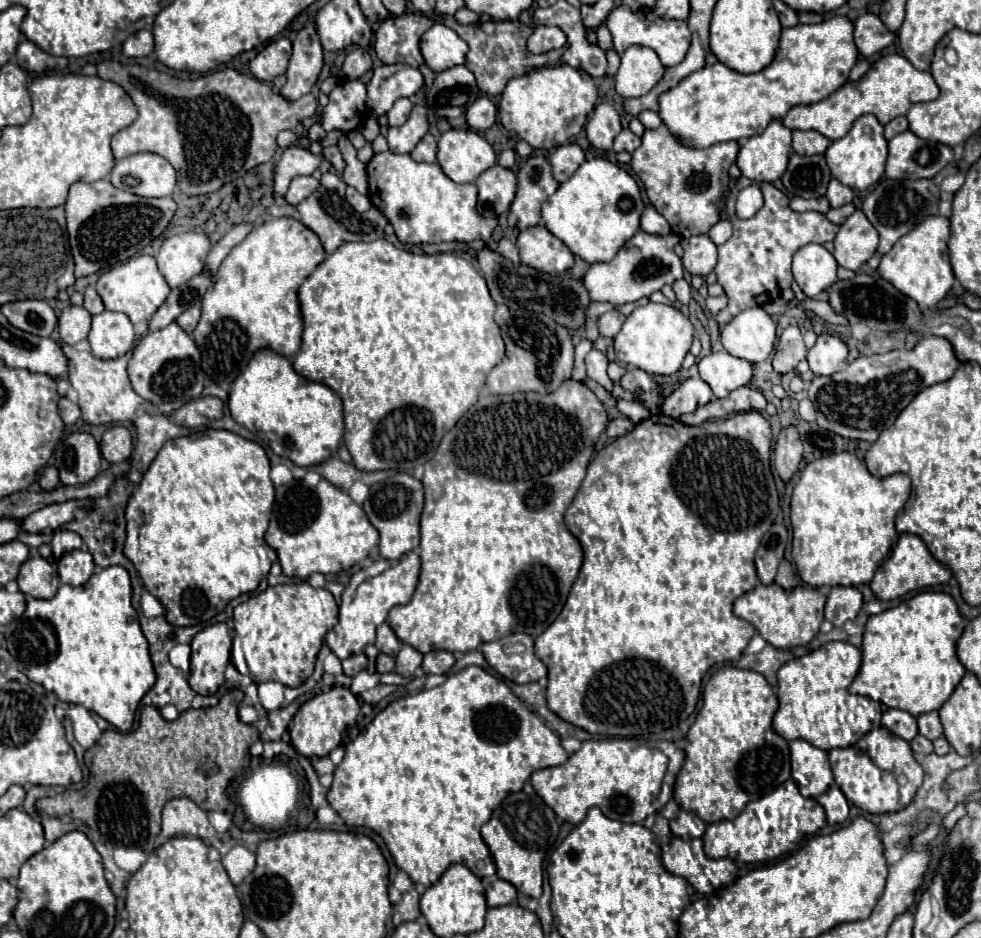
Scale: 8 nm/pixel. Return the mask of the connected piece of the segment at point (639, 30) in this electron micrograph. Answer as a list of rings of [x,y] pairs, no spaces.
[[[623,5],[615,7],[607,21],[605,21],[607,29],[613,35],[613,47],[619,55],[623,55],[631,45],[645,45],[649,49],[653,49],[661,63],[665,67],[673,67],[677,63],[683,61],[683,57],[687,55],[687,49],[691,45],[691,31],[687,27],[687,21],[675,21],[675,19],[661,19],[659,15],[655,15],[651,9],[639,9],[639,11],[631,11]]]

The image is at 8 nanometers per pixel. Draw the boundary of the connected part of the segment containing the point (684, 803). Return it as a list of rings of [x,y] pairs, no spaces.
[[[723,667],[711,675],[703,689],[703,707],[699,709],[697,719],[687,733],[685,763],[675,783],[673,797],[681,809],[699,813],[699,817],[703,817],[703,821],[707,823],[735,819],[749,801],[775,791],[791,777],[789,743],[771,729],[771,719],[775,711],[777,695],[761,673],[737,667]]]

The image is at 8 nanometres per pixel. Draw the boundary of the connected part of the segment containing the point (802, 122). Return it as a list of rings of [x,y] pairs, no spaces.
[[[887,55],[887,57],[881,57],[879,61],[875,61],[875,65],[859,81],[845,83],[841,89],[837,89],[827,99],[823,99],[815,105],[807,105],[807,107],[793,107],[783,117],[783,125],[791,131],[813,129],[813,131],[819,131],[821,135],[825,135],[827,139],[835,141],[835,139],[845,137],[849,133],[853,121],[859,119],[861,115],[873,113],[879,119],[879,123],[885,125],[891,119],[905,115],[913,103],[933,101],[937,97],[939,97],[939,87],[929,71],[915,69],[903,55]]]

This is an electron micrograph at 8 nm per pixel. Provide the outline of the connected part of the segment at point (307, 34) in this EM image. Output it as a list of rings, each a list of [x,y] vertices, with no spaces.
[[[305,27],[293,41],[293,53],[287,67],[287,83],[281,87],[281,95],[287,99],[299,99],[311,93],[323,67],[323,49],[313,27]]]

